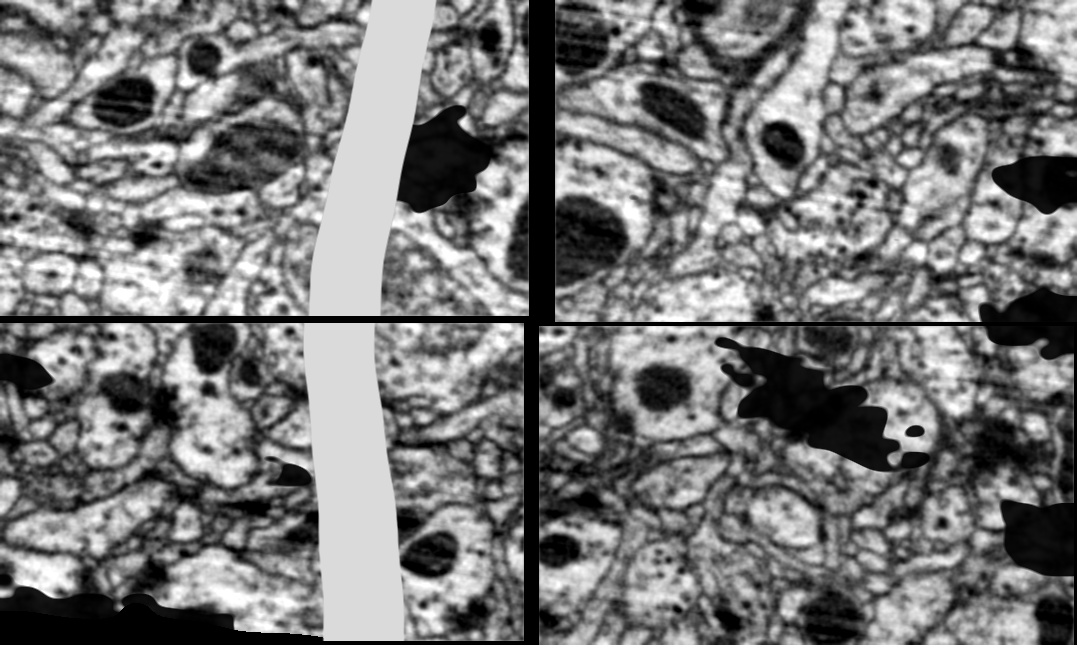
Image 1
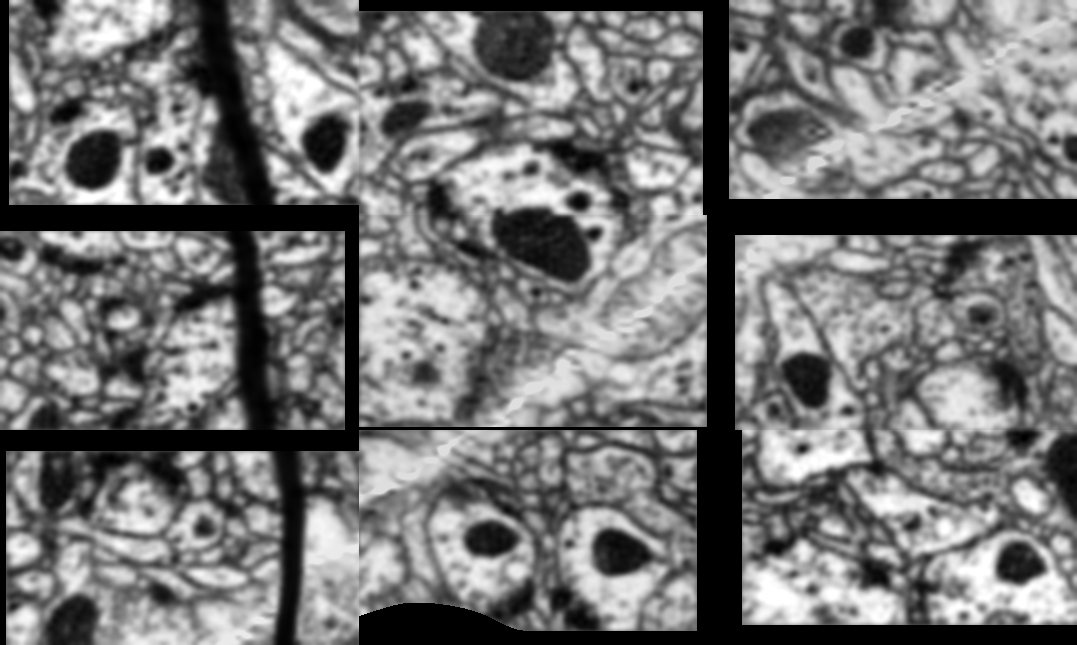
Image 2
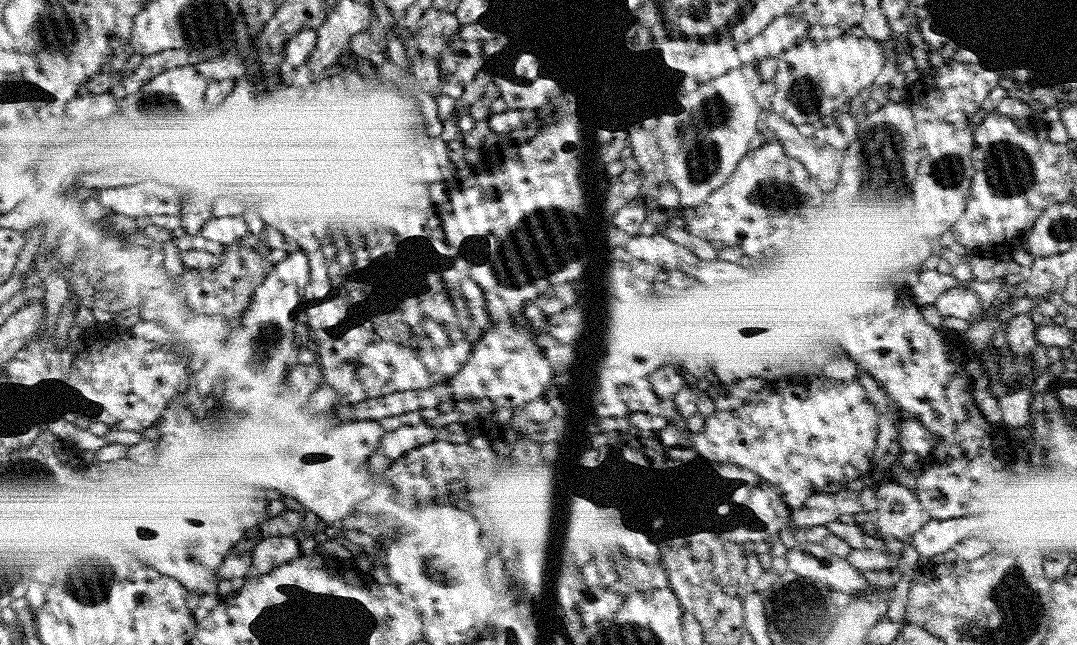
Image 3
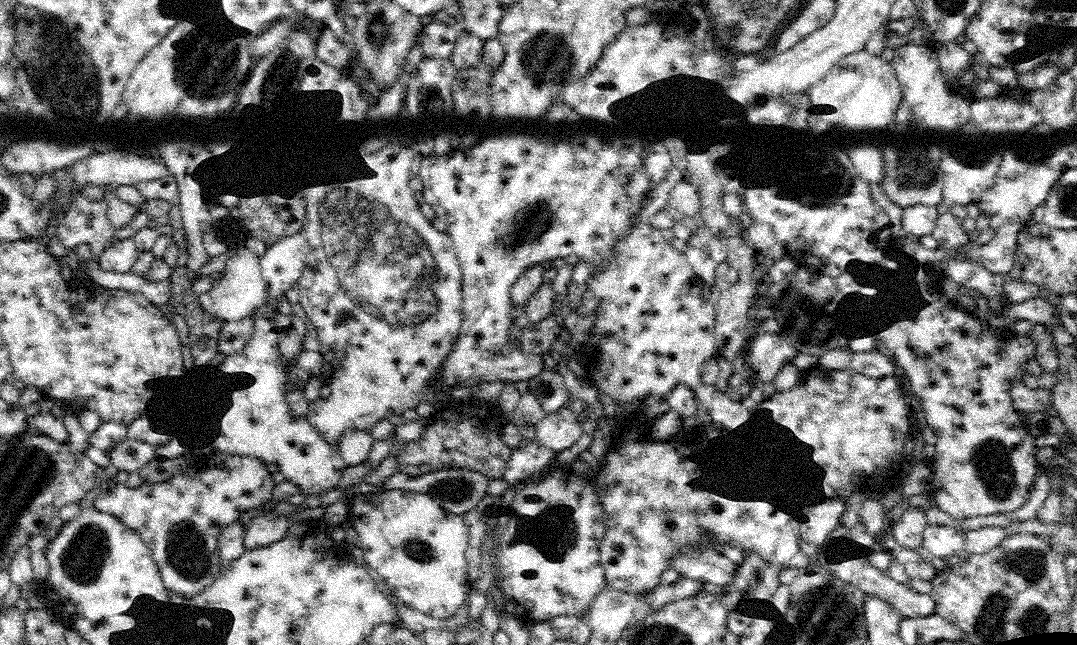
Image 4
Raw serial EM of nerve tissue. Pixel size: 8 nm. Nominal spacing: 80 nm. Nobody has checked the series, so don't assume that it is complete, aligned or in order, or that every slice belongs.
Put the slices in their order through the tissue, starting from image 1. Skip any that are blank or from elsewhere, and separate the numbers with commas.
1, 2, 3, 4

